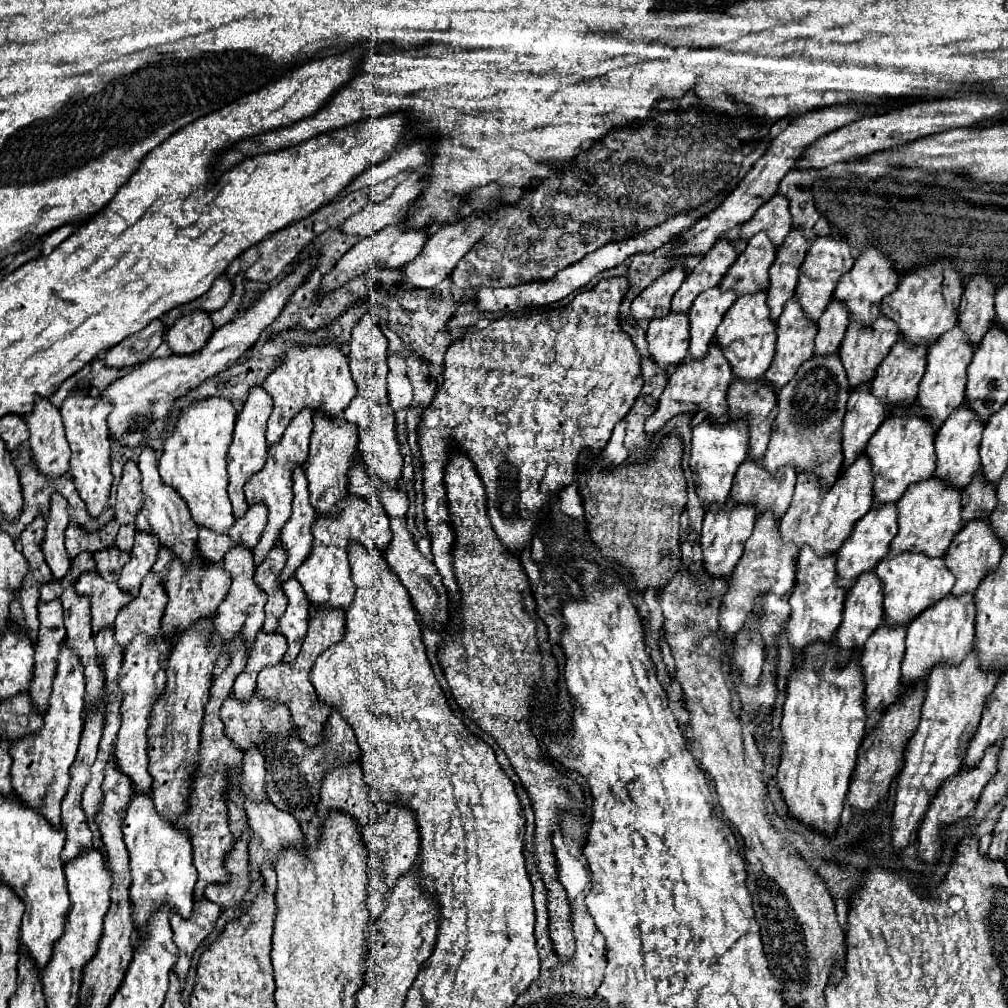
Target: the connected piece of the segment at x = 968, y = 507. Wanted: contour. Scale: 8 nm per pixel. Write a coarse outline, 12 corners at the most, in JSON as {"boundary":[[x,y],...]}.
{"boundary":[[975,475],[961,493],[961,519],[969,523],[995,509],[995,487]]}

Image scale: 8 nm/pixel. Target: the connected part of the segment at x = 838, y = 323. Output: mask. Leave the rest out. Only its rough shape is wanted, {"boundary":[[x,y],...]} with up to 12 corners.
{"boundary":[[829,303],[817,321],[815,355],[839,351],[849,315]]}

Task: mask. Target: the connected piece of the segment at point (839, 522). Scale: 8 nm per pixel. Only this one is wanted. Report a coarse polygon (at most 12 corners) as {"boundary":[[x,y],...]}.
{"boundary":[[867,455],[825,495],[797,475],[783,543],[835,555],[871,509]]}

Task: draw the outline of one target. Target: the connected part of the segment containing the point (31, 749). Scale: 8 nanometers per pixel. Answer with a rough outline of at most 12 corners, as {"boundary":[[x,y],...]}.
{"boundary":[[63,643],[43,729],[9,753],[11,785],[57,827],[83,731],[81,661]]}

